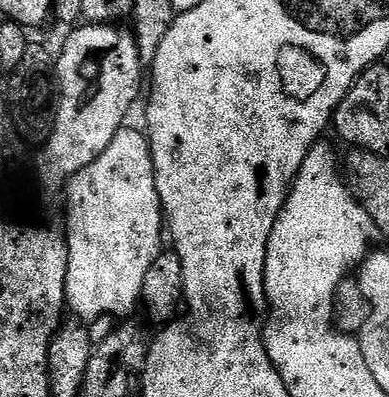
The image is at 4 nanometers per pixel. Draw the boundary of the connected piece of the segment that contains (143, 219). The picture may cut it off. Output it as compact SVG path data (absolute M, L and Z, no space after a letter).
M130 127L120 129L113 143L105 147L98 159L71 178L66 197L65 232L69 251L66 308L70 312L72 309L83 323L98 322L95 321L98 317L126 318L123 316L133 312L135 304L140 304L145 271L153 267L153 259L157 259L165 249L165 214L155 190L155 168L146 132L139 130L138 133Z

